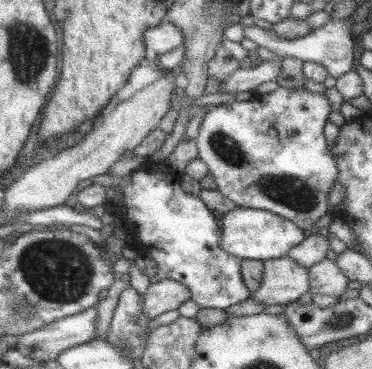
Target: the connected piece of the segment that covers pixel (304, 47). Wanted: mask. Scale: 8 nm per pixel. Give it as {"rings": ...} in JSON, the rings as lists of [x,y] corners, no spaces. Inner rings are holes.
{"rings":[[[347,16],[343,20],[329,20],[326,24],[319,28],[310,29],[310,31],[303,36],[284,39],[277,36],[271,28],[265,29],[260,28],[256,25],[249,27],[242,27],[244,37],[255,42],[259,48],[266,48],[269,52],[273,52],[279,58],[285,58],[291,56],[291,58],[299,58],[302,62],[313,62],[320,64],[328,72],[328,76],[331,78],[337,78],[349,70],[353,69],[354,66],[354,37],[352,34],[353,18]]]}

